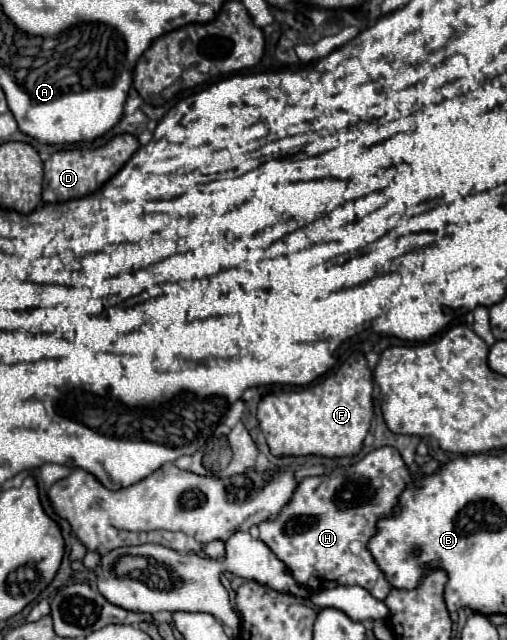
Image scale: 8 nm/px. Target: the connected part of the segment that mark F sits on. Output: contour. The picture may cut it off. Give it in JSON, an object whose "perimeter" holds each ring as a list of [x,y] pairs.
{"perimeter":[[[354,351],[338,371],[300,391],[268,393],[258,403],[260,429],[272,455],[356,455],[372,421],[372,371],[366,357]]]}

